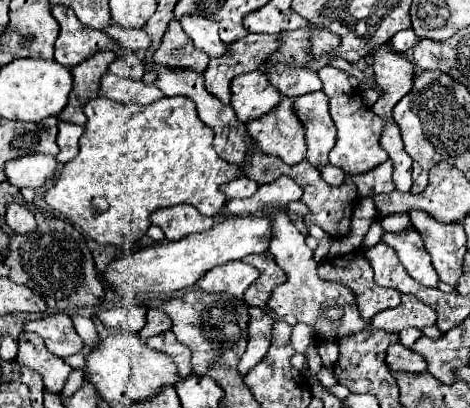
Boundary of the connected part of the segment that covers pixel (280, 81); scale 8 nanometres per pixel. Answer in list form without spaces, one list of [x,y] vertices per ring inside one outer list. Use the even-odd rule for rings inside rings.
[[[267,58],[259,70],[267,76],[269,84],[279,90],[279,94],[289,98],[321,90],[321,80],[311,68],[293,66],[291,62],[273,62]]]

